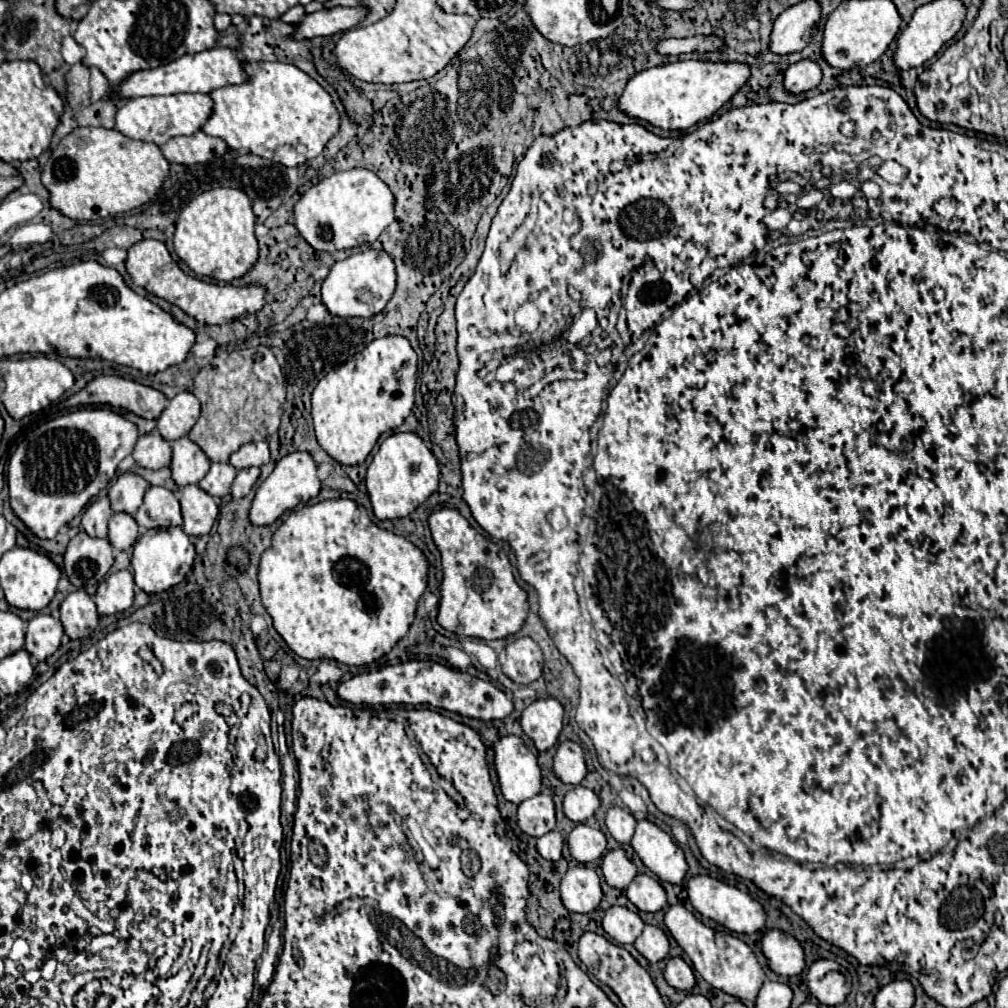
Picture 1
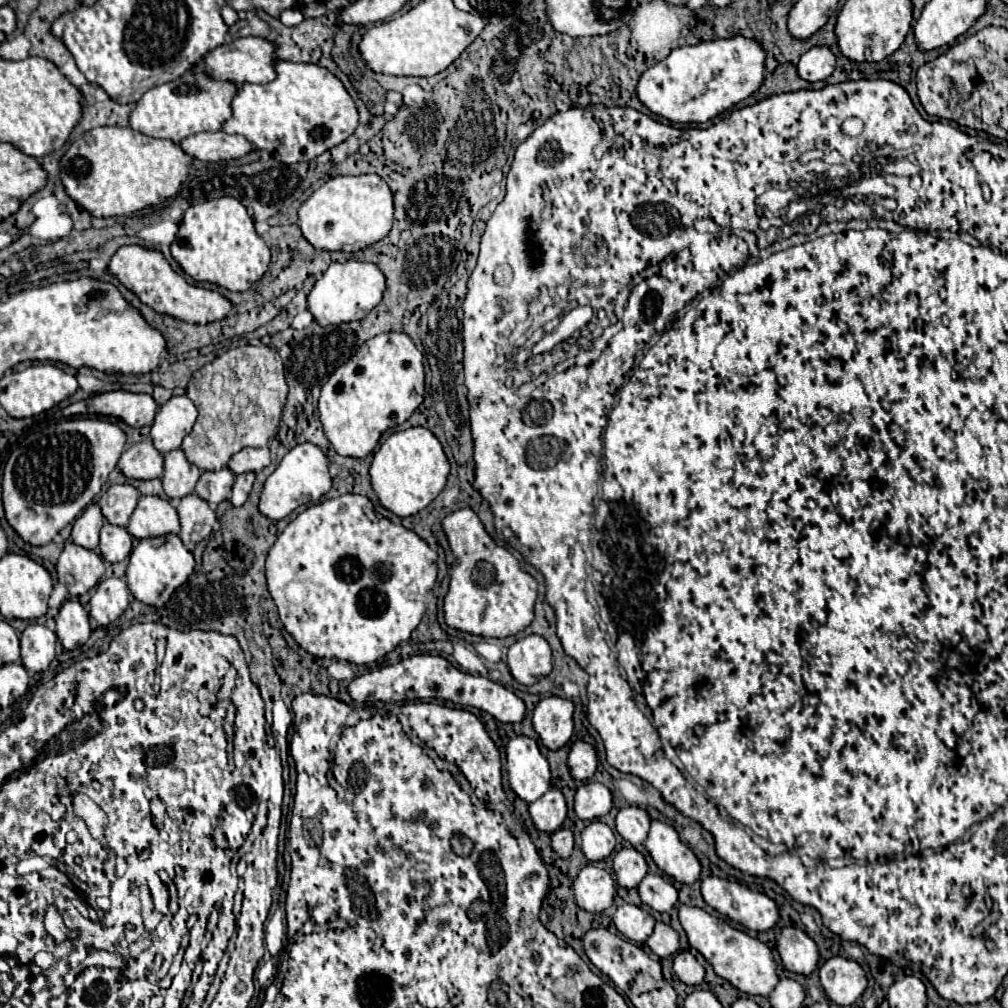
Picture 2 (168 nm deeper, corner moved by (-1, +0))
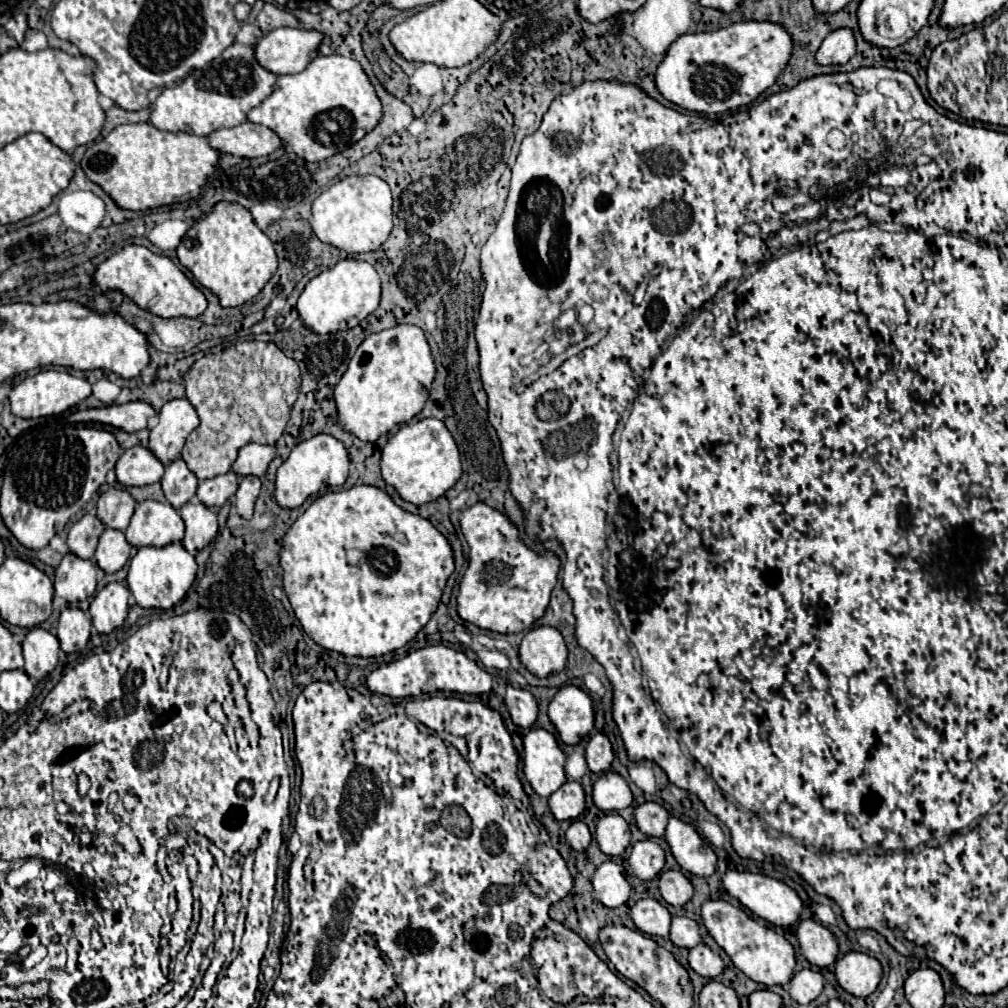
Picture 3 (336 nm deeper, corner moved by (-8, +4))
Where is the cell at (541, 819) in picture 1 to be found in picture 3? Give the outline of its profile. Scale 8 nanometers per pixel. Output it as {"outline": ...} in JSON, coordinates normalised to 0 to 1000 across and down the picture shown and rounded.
{"outline":[[[560,777],[544,791],[544,801],[552,814],[571,813],[579,805],[579,783],[575,777]]]}

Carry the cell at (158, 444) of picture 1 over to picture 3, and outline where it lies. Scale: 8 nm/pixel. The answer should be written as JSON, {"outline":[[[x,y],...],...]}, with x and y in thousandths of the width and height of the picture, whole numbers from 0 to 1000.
{"outline":[[[135,441],[121,449],[113,467],[121,481],[149,481],[161,475],[163,461],[147,443]]]}

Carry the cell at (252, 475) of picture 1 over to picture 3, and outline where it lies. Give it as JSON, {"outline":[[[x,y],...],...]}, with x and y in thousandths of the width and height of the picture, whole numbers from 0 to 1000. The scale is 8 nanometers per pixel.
{"outline":[[[244,471],[238,475],[238,483],[232,491],[232,501],[242,515],[250,513],[250,505],[252,505],[252,497],[254,497],[256,489],[258,489],[258,475],[256,473]]]}

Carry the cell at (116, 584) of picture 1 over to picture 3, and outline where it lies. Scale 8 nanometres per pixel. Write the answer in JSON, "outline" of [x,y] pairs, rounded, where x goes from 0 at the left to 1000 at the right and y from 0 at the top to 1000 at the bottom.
{"outline":[[[113,576],[95,588],[87,606],[95,626],[99,630],[105,630],[123,618],[127,604],[129,604],[129,584],[125,582],[125,578]]]}

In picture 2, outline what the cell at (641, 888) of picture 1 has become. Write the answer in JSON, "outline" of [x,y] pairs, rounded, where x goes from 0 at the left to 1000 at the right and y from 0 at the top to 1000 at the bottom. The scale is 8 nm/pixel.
{"outline":[[[642,868],[634,876],[634,890],[650,904],[666,904],[672,898],[672,882],[656,868]]]}

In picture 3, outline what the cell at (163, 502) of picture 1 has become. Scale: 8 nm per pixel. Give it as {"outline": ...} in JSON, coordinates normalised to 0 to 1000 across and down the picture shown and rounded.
{"outline":[[[153,495],[135,501],[131,517],[125,525],[125,535],[133,543],[161,543],[173,537],[181,537],[183,517],[169,499]]]}

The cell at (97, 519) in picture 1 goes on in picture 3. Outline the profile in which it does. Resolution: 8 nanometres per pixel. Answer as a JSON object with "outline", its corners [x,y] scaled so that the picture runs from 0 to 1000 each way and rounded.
{"outline":[[[85,509],[77,519],[71,521],[71,525],[67,529],[69,547],[81,555],[91,555],[101,527],[103,527],[101,517],[95,511]]]}

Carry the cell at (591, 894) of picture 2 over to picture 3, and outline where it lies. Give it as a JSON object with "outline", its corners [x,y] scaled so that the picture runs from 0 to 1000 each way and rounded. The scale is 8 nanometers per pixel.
{"outline":[[[601,854],[591,862],[587,878],[589,890],[601,900],[615,900],[625,890],[625,876],[621,872],[619,860],[609,854]]]}

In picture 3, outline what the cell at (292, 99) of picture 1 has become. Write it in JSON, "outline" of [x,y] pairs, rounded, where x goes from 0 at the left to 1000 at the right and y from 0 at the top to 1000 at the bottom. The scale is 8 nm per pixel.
{"outline":[[[325,55],[325,57],[312,57],[306,66],[294,74],[280,74],[274,78],[274,88],[252,108],[246,110],[246,120],[262,124],[270,128],[282,142],[284,150],[292,150],[296,156],[304,160],[319,160],[337,152],[357,140],[365,130],[373,126],[379,114],[379,104],[367,84],[359,64],[347,57],[339,55]]]}

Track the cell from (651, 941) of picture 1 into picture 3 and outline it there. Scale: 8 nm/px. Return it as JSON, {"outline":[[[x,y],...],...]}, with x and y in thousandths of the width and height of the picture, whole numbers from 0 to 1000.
{"outline":[[[667,910],[665,918],[665,934],[671,939],[681,939],[687,941],[694,936],[694,922],[692,916],[683,912],[683,910]]]}

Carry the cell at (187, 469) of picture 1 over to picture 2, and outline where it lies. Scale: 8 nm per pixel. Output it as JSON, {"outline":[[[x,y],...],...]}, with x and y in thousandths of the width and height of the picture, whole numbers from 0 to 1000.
{"outline":[[[174,445],[164,451],[160,477],[162,477],[162,487],[168,495],[180,495],[184,491],[189,491],[197,471],[199,467],[193,461],[188,461],[188,457],[184,457],[180,445]]]}

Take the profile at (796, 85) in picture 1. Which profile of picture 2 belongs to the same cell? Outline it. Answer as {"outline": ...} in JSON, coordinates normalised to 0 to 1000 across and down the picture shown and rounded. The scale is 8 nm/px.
{"outline":[[[820,45],[807,47],[795,57],[795,61],[791,64],[793,76],[797,76],[799,80],[805,80],[805,82],[807,80],[816,80],[828,70],[828,61],[830,59]]]}

